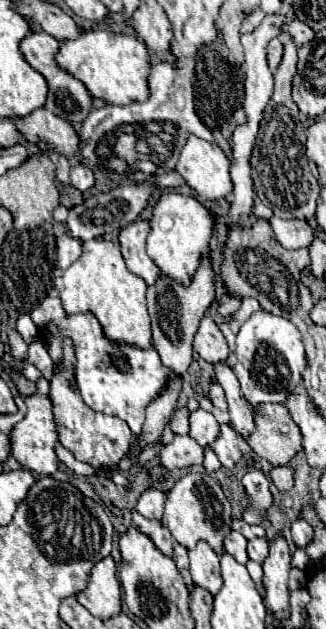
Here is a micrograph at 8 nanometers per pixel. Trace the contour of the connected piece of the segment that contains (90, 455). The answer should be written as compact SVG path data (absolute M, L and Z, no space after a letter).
M63 342L63 372L53 374L51 378L51 402L53 402L53 416L59 434L59 442L81 462L91 464L93 468L107 468L119 464L119 460L129 452L129 444L133 434L129 426L121 418L107 418L101 412L91 410L83 398L69 386L69 380L75 372L75 356L71 350L71 342Z

